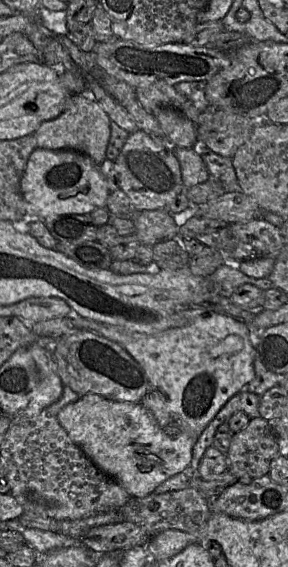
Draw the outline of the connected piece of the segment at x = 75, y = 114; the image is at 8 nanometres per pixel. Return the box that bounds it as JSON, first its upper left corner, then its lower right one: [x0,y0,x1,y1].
[33,94,111,165]

